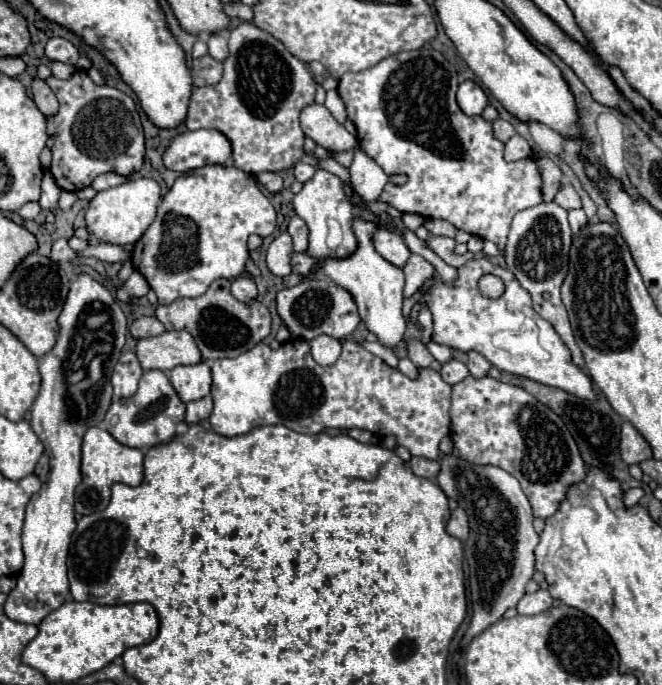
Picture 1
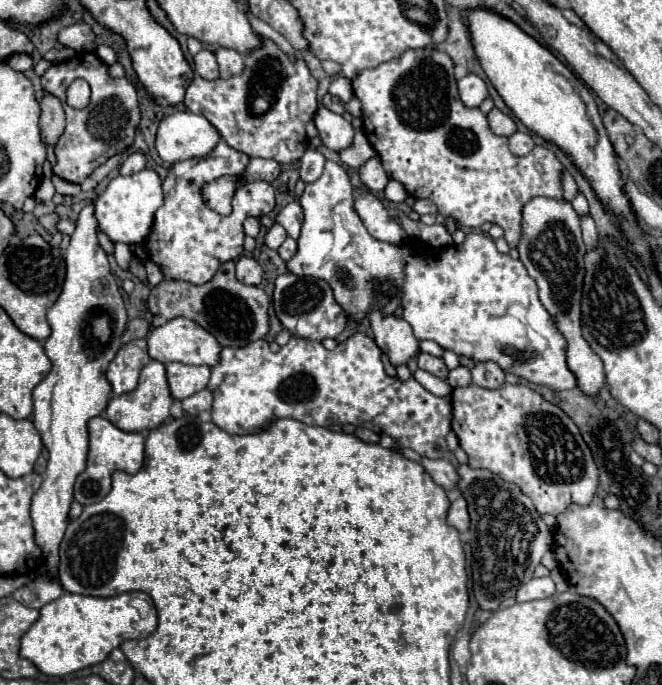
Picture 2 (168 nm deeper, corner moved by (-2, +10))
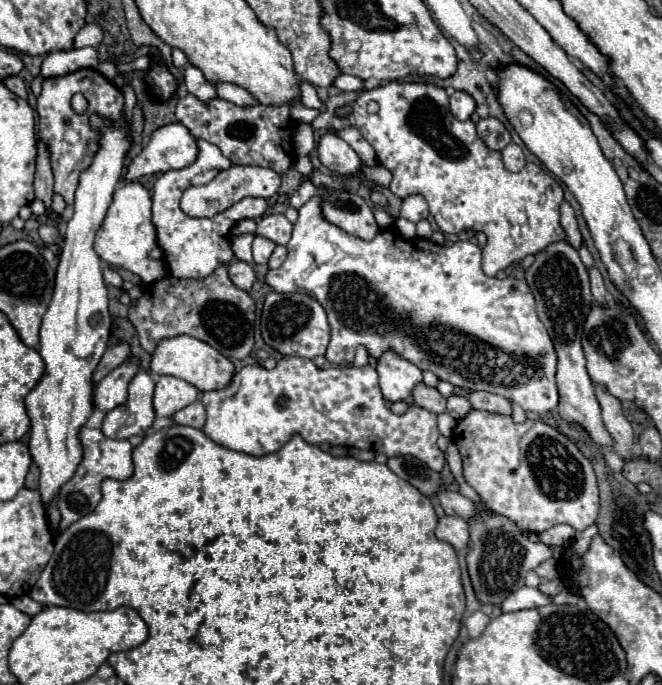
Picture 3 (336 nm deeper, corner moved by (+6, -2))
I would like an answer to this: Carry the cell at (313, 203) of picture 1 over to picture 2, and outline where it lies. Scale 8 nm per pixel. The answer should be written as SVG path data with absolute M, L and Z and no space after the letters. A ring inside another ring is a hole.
M326 162L322 176L316 182L306 184L300 196L300 206L304 208L304 224L302 234L298 238L298 252L292 260L288 260L288 270L298 276L314 276L326 280L334 290L336 302L350 314L350 318L360 320L370 310L386 304L384 296L374 298L376 284L386 278L394 284L392 294L396 294L398 290L402 292L402 318L412 326L414 336L418 340L434 340L442 348L454 350L458 356L468 356L472 360L492 360L502 370L522 376L528 382L550 386L552 390L576 388L576 376L566 366L566 338L556 328L552 316L538 300L536 282L528 276L520 260L514 260L508 254L498 252L496 244L486 234L468 232L464 244L450 244L440 252L430 252L422 248L420 240L412 238L400 246L378 242L366 232L360 216L356 216L354 190L350 178L344 166L336 162ZM326 230L332 232L334 242L330 252L324 254Z

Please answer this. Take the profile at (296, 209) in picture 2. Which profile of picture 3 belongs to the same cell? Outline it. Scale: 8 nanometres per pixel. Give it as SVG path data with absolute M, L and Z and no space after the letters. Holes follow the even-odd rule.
M268 214L268 216L260 218L256 234L264 236L276 244L288 244L290 234L292 234L292 224L286 220L284 214Z

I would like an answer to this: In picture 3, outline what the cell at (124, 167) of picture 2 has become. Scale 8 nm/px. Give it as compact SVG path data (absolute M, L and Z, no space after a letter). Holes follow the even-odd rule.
M180 122L154 130L148 146L132 160L126 180L138 180L146 174L164 174L190 166L198 156L194 136Z

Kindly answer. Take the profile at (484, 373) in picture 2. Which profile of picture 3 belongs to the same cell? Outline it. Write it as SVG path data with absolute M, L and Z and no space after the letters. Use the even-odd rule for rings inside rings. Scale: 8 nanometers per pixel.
M472 392L470 394L470 404L474 406L474 410L486 410L486 412L502 414L502 416L512 416L512 404L498 394Z

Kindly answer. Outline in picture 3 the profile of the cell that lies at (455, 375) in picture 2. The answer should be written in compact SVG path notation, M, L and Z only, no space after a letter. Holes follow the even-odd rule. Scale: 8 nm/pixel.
M452 394L452 396L448 398L448 414L450 414L454 420L462 420L464 416L468 416L468 412L472 412L472 404L468 402L468 398L456 396L456 394Z

